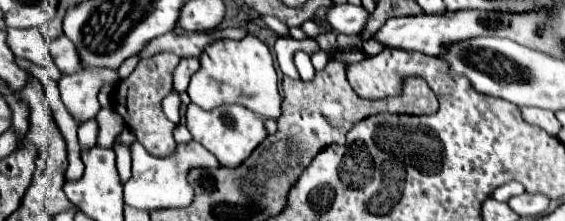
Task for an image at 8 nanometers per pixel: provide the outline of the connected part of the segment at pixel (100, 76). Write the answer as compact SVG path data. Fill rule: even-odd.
M82 69L80 73L64 75L58 81L62 101L78 125L100 111L98 89L102 85L116 83L118 79L118 71L114 69Z

